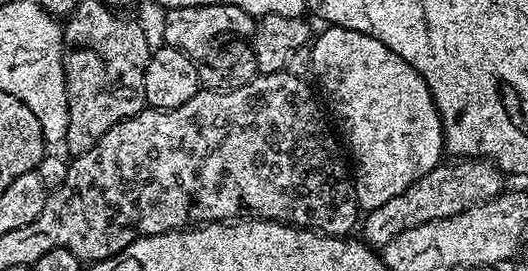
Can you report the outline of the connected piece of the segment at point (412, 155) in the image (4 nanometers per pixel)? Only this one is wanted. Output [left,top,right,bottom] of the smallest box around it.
[310,26,443,212]

